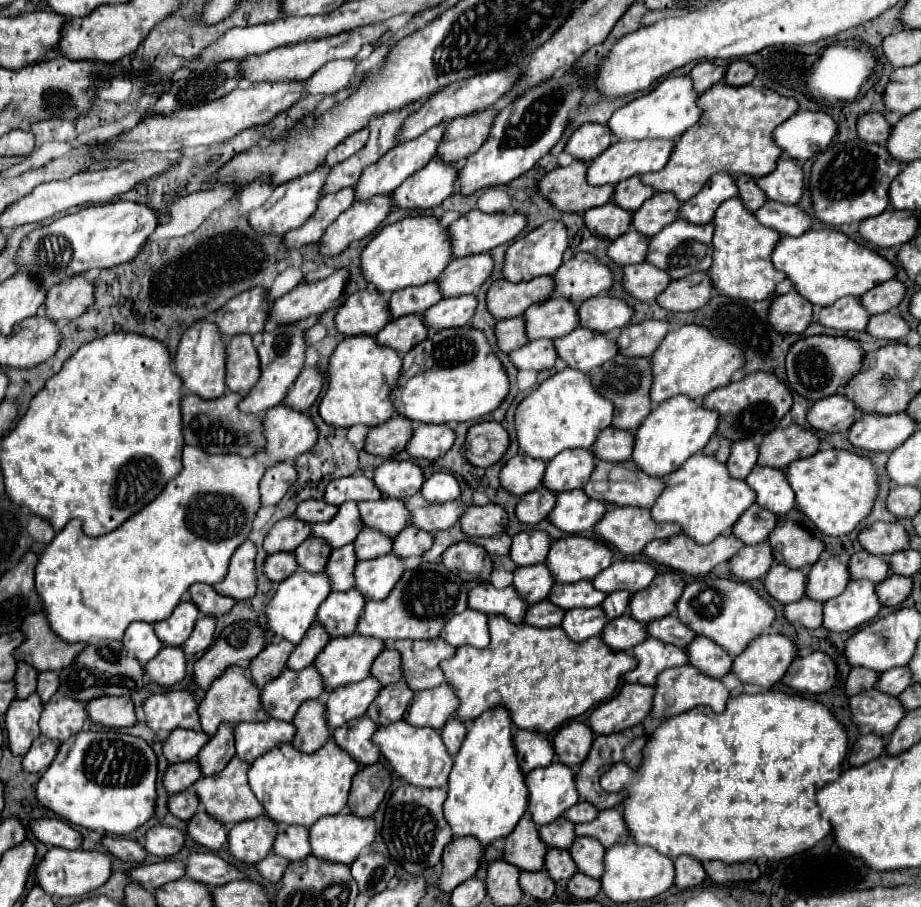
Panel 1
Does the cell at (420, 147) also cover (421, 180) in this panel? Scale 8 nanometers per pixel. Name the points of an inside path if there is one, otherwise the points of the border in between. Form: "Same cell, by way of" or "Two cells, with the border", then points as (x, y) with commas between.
Two cells, with the border (389, 195), (394, 189), (400, 187), (410, 175), (426, 167), (435, 158)

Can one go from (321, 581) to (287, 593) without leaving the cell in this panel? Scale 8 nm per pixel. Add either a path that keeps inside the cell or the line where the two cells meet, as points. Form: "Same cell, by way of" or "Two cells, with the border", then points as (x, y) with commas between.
Same cell, by way of (317, 597), (307, 599)

